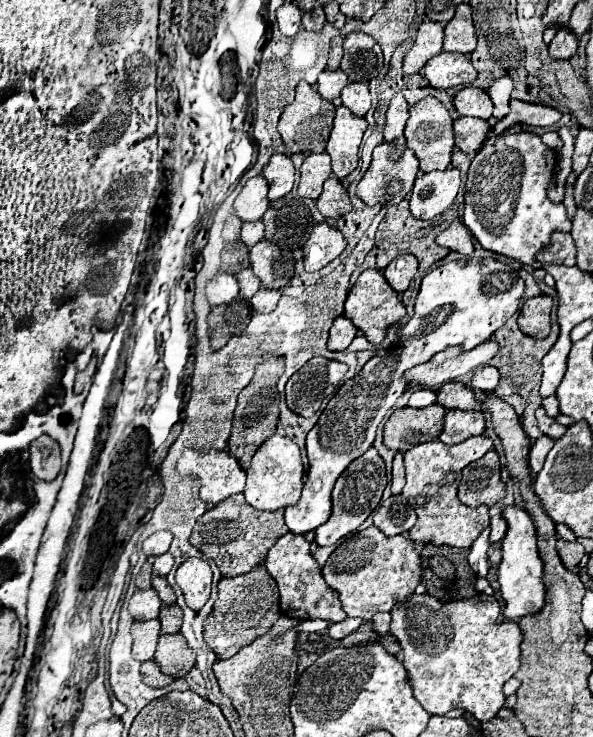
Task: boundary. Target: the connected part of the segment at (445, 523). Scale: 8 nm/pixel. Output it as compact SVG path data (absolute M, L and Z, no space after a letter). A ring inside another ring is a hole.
M478 435L478 437L468 437L466 441L456 443L452 447L434 439L430 443L420 443L404 453L406 485L402 489L402 495L408 499L408 503L414 507L418 515L418 523L408 531L412 541L468 549L472 541L482 533L482 529L490 525L486 507L472 509L460 503L456 497L462 469L468 463L484 457L484 453L490 449L492 449L492 439L486 435Z

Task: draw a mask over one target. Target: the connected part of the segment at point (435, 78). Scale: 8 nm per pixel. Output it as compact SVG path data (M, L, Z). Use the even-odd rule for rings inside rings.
M438 53L424 65L424 75L436 89L450 89L456 85L470 85L476 79L476 69L468 55Z

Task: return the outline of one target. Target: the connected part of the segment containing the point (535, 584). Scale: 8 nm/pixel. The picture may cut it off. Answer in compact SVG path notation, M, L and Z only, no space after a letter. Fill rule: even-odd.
M508 505L502 509L502 517L508 525L506 535L502 539L502 561L498 567L498 583L502 599L506 601L504 615L508 619L520 619L528 613L540 611L544 605L544 583L542 583L542 561L536 549L536 527L530 515L516 505Z

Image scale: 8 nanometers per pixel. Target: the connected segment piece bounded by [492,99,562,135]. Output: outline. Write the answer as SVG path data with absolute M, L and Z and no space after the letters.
M512 99L510 101L510 113L504 119L500 119L492 127L492 131L494 131L494 135L500 135L500 133L504 133L508 127L512 127L516 123L526 123L526 125L554 125L554 121L560 121L560 117L562 117L562 113L558 109L554 109L554 107Z

